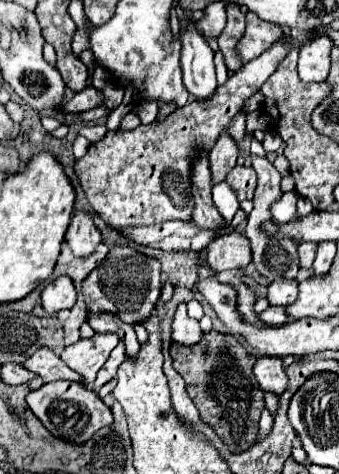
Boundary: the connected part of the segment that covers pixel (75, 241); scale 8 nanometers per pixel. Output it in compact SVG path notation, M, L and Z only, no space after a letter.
M85 210L75 212L71 226L65 234L65 242L69 244L75 256L89 256L97 248L97 244L101 242L101 232L93 224L91 212L85 212Z

